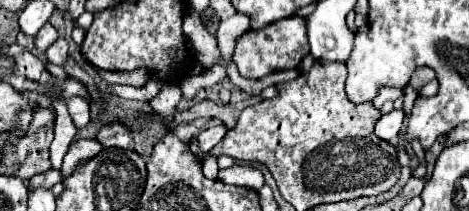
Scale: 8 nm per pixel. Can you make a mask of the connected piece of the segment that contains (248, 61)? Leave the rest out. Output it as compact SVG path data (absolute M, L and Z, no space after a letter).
M284 18L282 22L272 22L266 30L248 30L236 38L236 46L232 52L232 62L238 66L244 78L262 78L274 70L288 70L296 68L300 60L308 54L308 38L304 18Z

